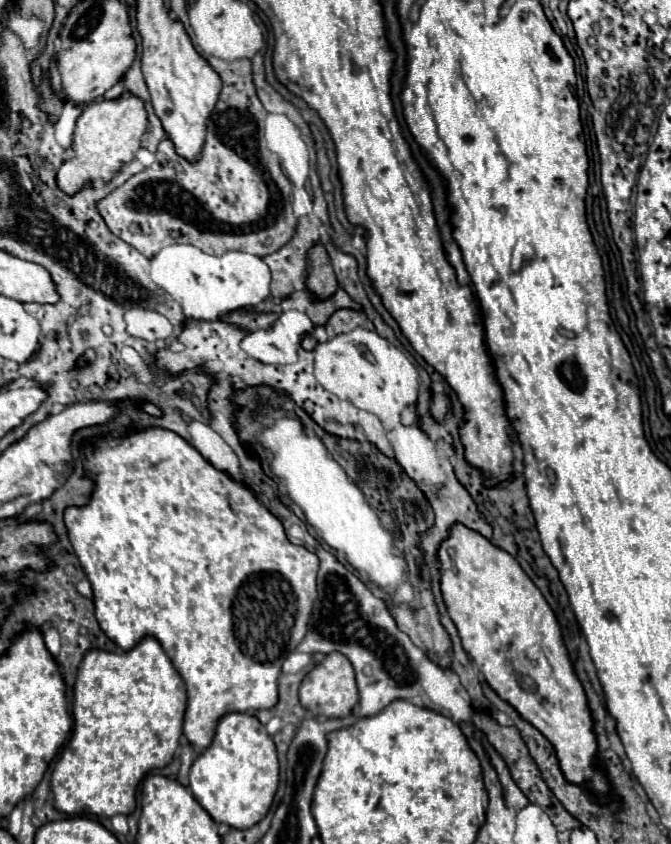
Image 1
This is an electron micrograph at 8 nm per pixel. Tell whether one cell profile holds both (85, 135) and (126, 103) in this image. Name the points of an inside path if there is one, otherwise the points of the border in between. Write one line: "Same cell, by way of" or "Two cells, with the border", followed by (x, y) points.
Same cell, by way of (108, 124)

